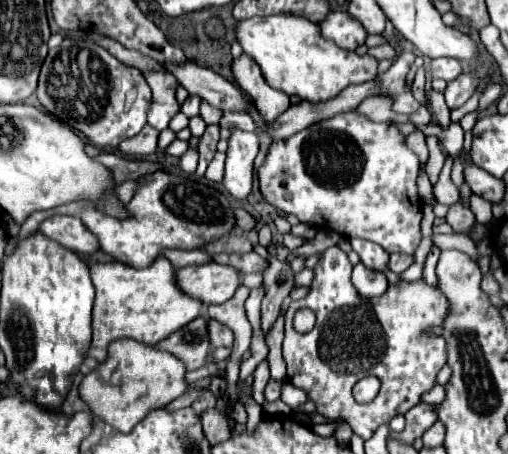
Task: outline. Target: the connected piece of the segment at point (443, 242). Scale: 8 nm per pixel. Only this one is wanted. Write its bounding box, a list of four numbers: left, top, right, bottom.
[433,234,479,262]

